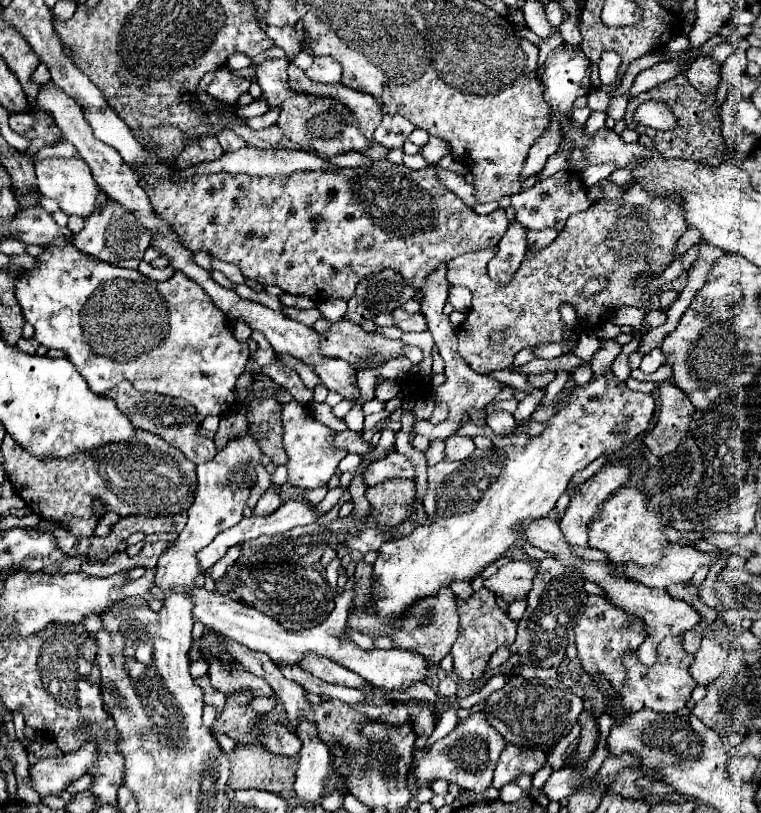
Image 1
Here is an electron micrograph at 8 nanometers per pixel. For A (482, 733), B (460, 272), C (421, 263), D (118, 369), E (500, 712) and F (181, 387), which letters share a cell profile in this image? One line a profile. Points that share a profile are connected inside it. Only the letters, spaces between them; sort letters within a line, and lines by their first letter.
A
B
C
D F
E

